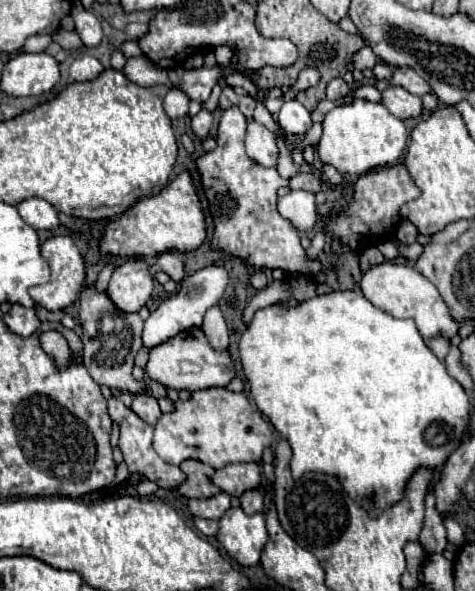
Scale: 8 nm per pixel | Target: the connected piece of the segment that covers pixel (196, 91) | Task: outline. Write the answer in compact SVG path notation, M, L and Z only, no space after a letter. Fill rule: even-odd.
M211 67L211 69L191 69L191 71L183 71L183 69L171 69L169 71L169 79L175 87L183 89L193 101L197 103L205 103L211 95L213 85L217 83L219 77L219 67Z

